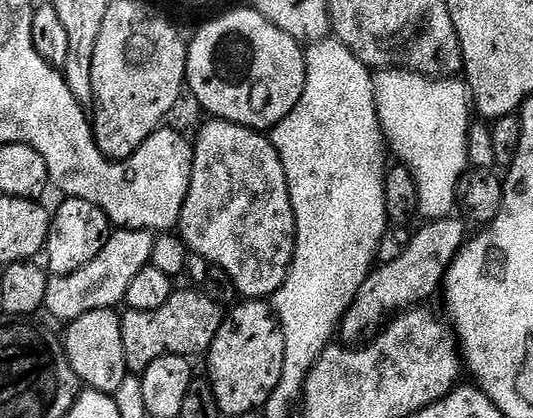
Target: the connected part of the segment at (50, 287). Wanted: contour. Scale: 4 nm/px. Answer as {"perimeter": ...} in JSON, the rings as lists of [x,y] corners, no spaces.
{"perimeter":[[[116,230],[86,265],[71,275],[52,278],[47,285],[46,314],[70,321],[97,309],[118,308],[126,300],[129,281],[151,262],[156,236],[149,231]]]}

